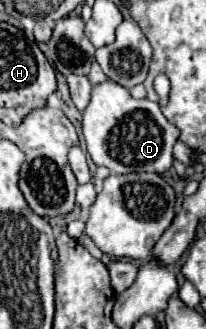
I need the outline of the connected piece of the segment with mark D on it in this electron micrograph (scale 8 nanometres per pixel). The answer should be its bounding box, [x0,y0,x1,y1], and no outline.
[83,80,181,174]

